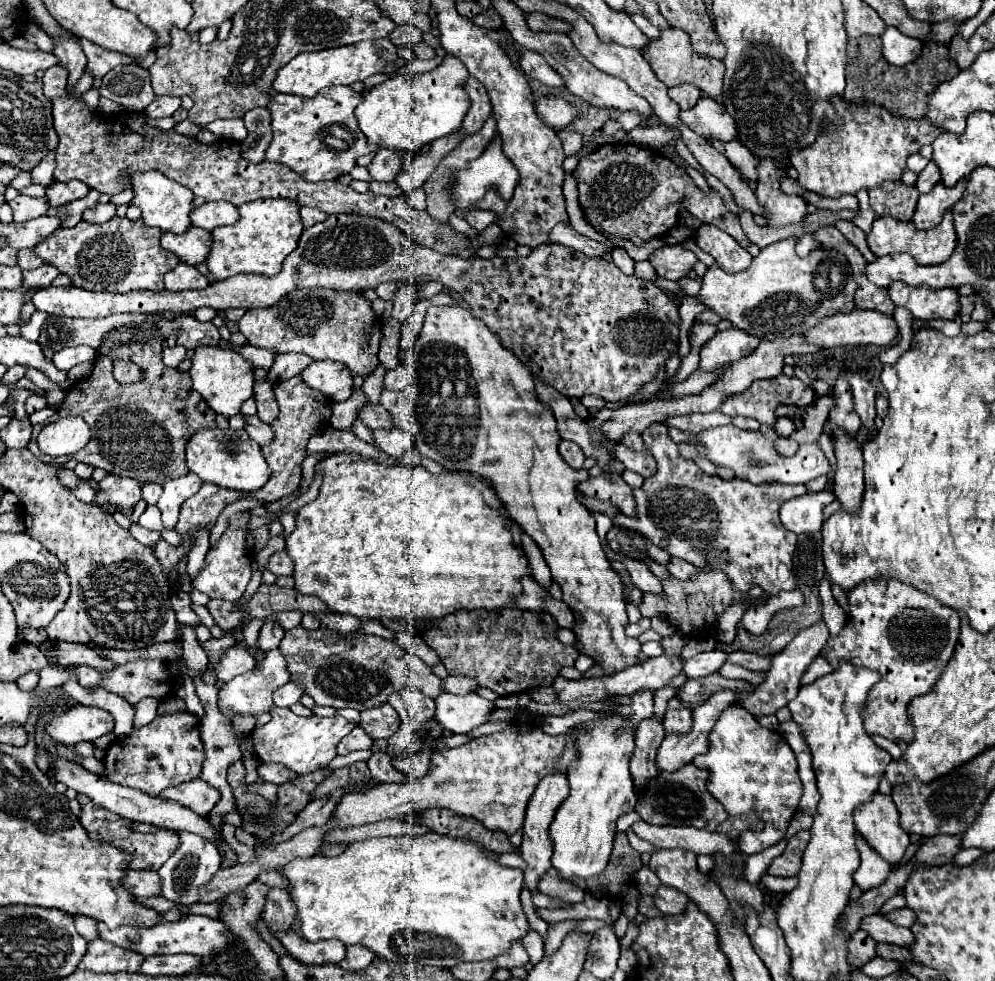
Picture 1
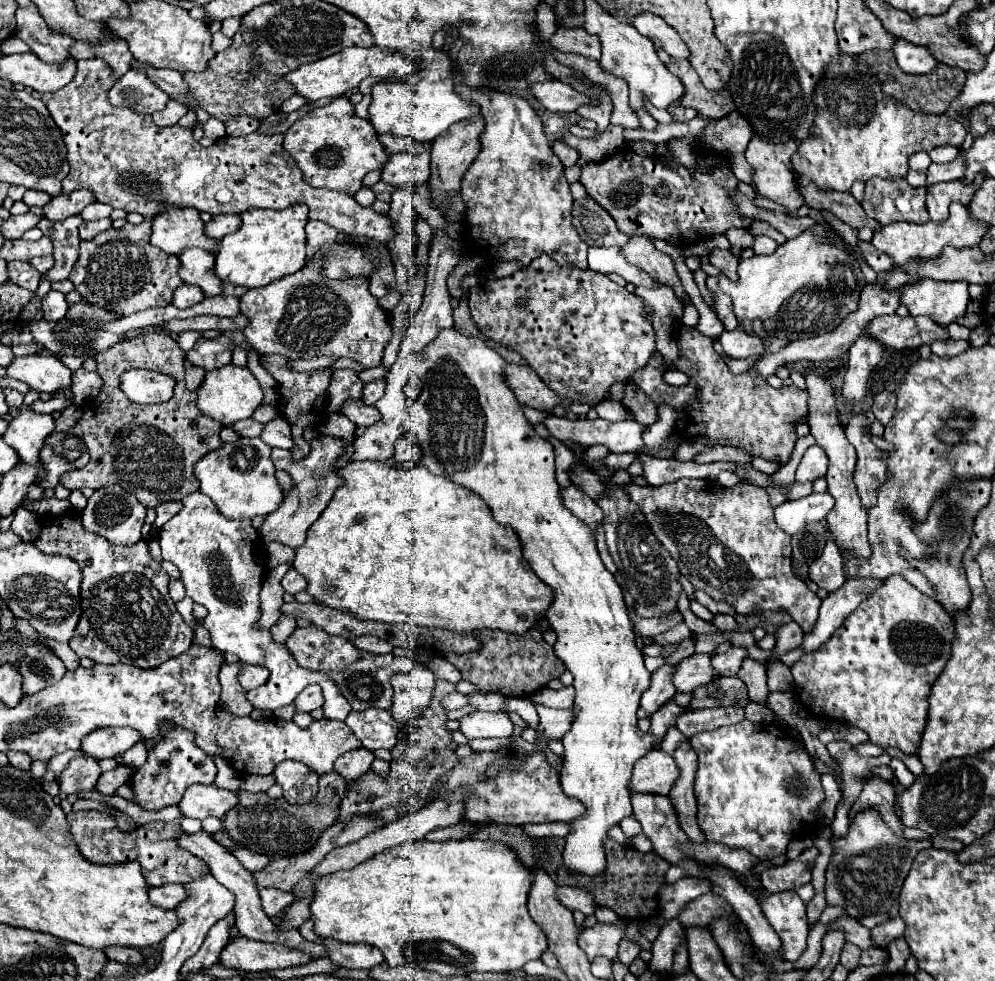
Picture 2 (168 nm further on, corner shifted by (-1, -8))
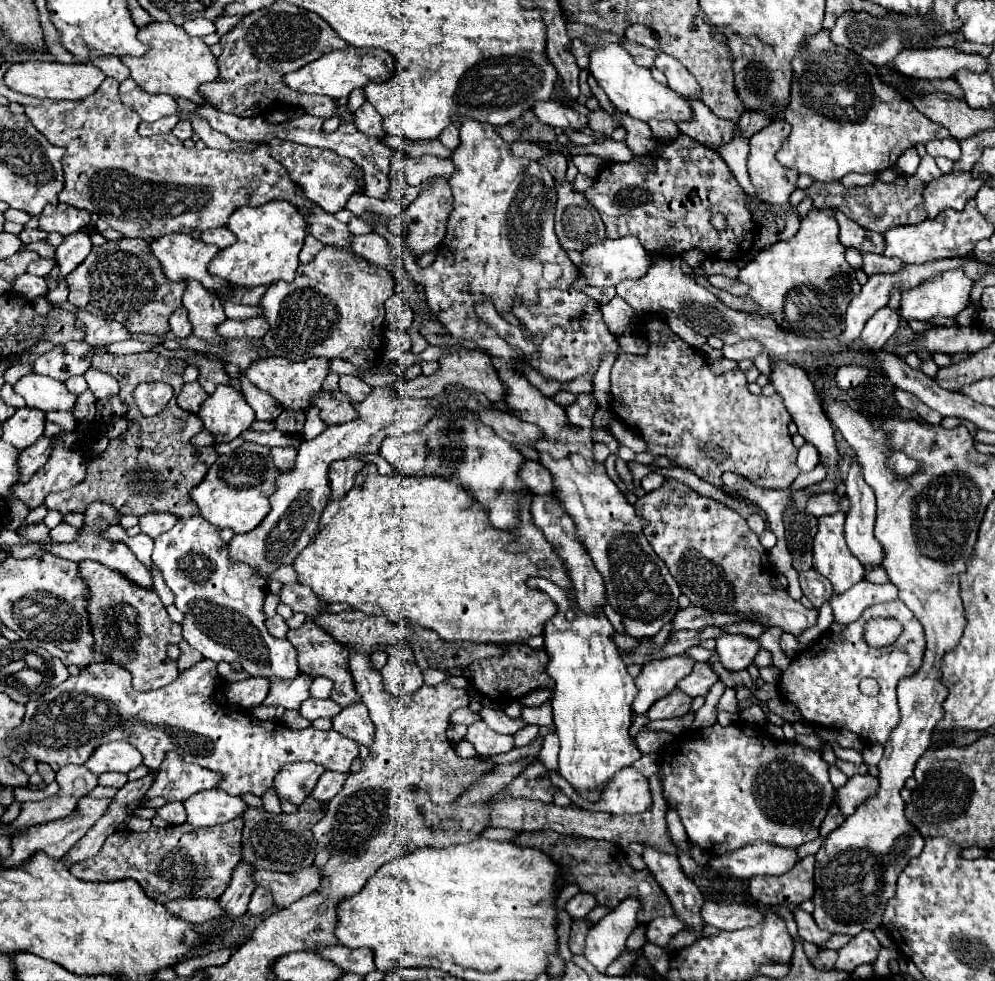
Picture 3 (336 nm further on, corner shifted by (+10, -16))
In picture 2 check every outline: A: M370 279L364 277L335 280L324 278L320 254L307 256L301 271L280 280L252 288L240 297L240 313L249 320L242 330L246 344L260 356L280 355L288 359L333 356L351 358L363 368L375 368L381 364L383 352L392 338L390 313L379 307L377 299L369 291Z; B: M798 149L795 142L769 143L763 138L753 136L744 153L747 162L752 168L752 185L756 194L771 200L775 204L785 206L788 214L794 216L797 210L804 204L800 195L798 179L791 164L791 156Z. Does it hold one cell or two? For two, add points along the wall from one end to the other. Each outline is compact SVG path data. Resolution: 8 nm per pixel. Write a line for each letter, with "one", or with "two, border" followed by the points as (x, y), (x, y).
A: one
B: one

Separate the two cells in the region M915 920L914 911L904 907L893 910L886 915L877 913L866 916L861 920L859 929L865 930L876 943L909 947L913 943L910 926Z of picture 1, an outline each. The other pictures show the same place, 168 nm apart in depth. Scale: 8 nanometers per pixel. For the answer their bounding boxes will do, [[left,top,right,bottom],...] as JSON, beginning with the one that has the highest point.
[[885,907,916,928],[859,913,913,947]]

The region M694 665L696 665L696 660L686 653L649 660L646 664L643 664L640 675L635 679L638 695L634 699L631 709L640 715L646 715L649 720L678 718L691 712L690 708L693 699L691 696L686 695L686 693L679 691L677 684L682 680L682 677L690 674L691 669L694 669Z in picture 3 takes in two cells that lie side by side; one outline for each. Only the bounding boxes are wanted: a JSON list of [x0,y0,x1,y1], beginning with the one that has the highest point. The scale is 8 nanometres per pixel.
[[631,653,696,715],[646,687,693,720]]

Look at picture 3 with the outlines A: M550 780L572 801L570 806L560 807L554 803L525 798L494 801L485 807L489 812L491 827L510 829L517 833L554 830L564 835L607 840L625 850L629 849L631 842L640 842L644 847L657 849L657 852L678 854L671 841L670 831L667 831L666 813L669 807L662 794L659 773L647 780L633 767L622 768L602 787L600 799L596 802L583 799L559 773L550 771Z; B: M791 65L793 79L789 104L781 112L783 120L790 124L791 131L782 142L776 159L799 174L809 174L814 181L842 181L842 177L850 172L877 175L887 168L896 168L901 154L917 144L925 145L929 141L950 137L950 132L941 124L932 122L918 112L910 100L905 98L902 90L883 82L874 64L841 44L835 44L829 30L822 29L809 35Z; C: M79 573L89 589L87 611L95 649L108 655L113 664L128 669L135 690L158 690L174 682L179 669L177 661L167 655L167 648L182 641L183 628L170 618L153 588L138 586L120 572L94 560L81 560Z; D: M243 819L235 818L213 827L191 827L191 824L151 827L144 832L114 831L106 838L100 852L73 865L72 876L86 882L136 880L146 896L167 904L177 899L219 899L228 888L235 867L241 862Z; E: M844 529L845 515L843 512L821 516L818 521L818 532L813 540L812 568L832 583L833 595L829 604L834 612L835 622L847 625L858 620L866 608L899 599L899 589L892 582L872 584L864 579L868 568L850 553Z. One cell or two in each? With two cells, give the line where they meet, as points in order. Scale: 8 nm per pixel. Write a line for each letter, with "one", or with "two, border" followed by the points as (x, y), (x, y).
A: two, border (649, 780), (651, 805), (638, 813), (616, 814), (604, 811), (591, 811), (570, 805)
B: one
C: one
D: one
E: two, border (863, 579), (854, 583), (840, 594), (833, 595)

